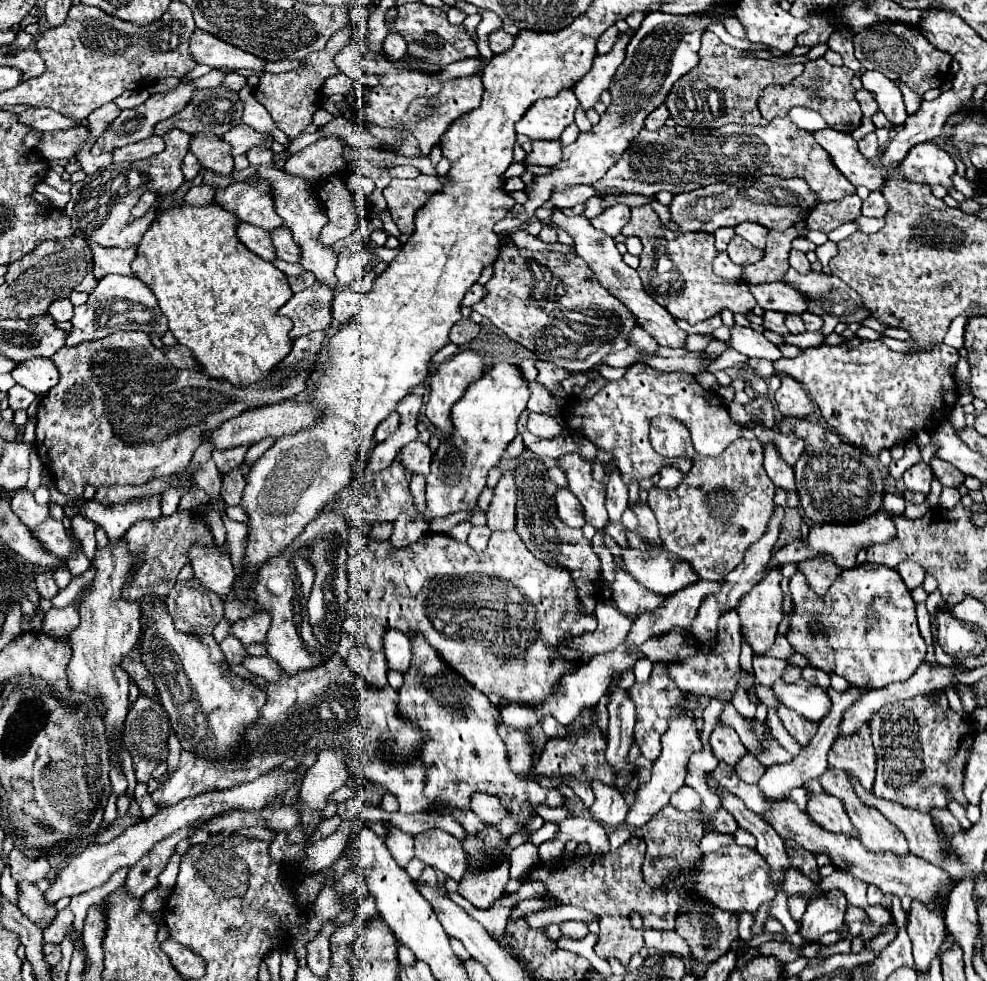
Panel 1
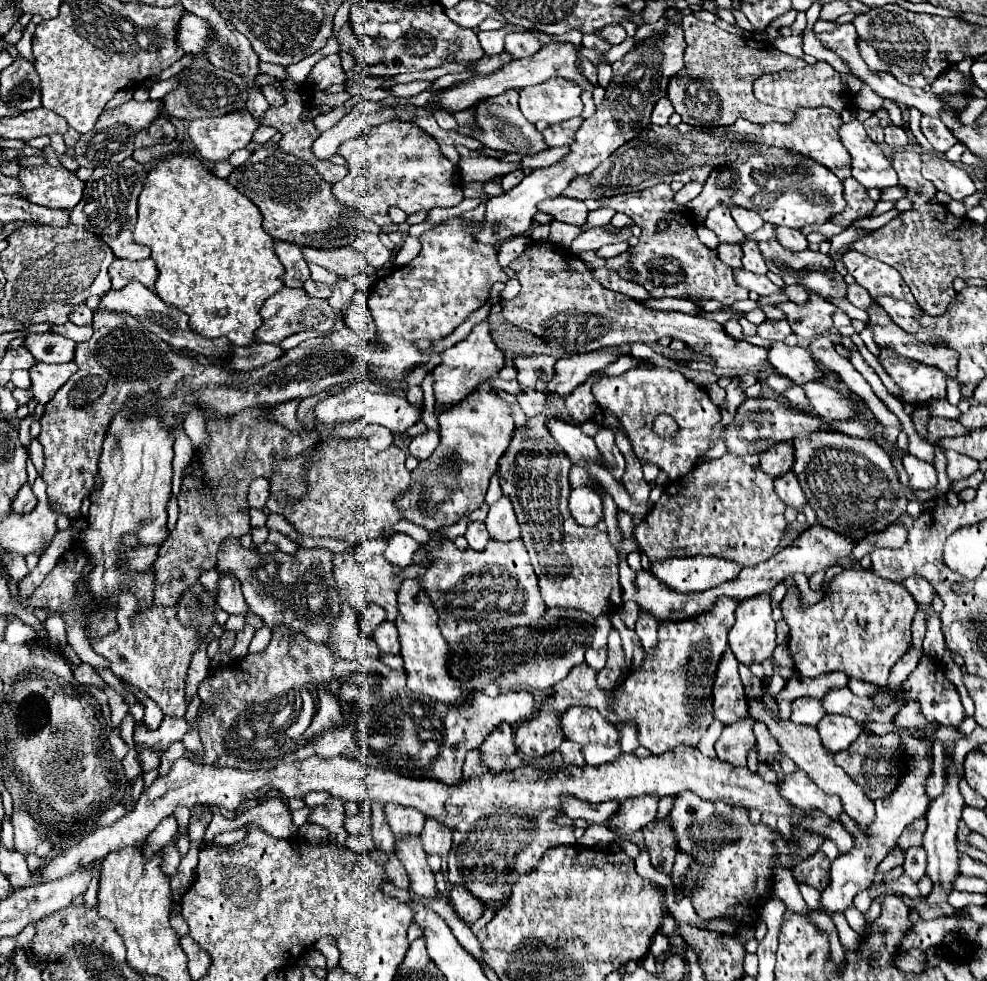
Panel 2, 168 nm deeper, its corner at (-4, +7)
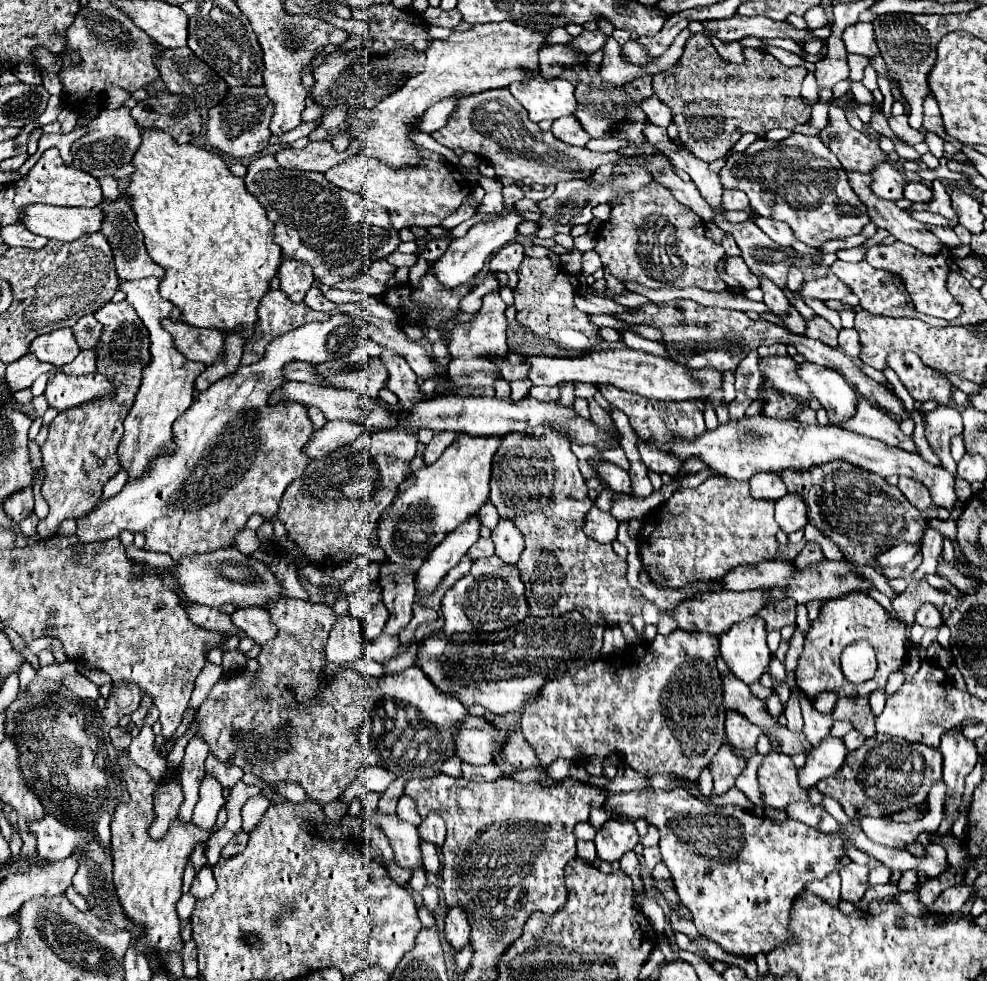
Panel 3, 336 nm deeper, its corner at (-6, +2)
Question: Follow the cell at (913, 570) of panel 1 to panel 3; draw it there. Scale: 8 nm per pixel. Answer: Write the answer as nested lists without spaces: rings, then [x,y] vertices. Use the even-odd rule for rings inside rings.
[[[925,603],[917,609],[915,613],[915,623],[919,623],[921,627],[939,627],[943,623],[939,609],[935,609],[935,605]]]

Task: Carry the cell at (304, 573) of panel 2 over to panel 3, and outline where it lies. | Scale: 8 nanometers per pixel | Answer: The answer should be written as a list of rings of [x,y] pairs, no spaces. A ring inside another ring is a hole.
[[[237,547],[217,549],[211,553],[195,555],[191,559],[183,559],[175,563],[175,573],[181,591],[187,595],[187,601],[219,607],[223,603],[231,603],[239,609],[245,607],[269,607],[281,599],[283,585],[281,581],[271,573],[269,565],[255,557],[243,555]]]

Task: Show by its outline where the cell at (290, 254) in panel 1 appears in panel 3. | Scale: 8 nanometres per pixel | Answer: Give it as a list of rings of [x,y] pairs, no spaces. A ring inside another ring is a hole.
[[[379,259],[379,261],[373,261],[367,265],[367,275],[377,279],[377,281],[389,281],[395,273],[395,267],[389,265],[385,259]]]

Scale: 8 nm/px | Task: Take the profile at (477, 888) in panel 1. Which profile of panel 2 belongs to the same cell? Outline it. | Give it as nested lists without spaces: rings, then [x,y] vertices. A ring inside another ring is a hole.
[[[457,884],[457,886],[451,888],[449,898],[451,898],[451,906],[453,906],[455,914],[467,926],[471,926],[483,914],[483,904],[465,886],[461,886],[461,884]]]

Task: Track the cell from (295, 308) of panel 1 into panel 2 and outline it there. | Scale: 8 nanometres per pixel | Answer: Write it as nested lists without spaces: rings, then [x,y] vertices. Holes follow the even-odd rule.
[[[281,288],[281,292],[273,294],[263,304],[261,318],[263,318],[263,324],[257,330],[255,342],[265,342],[265,344],[279,344],[287,336],[297,334],[301,330],[315,330],[319,334],[331,332],[331,328],[335,324],[335,314],[333,314],[333,308],[329,306],[327,300],[311,298],[311,296],[307,296],[305,290],[293,290],[293,288]]]

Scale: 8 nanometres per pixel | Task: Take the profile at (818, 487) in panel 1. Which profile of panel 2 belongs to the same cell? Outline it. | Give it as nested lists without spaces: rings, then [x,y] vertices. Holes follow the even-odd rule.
[[[813,434],[811,438],[799,438],[793,442],[795,448],[795,464],[791,472],[801,482],[801,488],[807,496],[807,502],[817,514],[817,520],[825,528],[833,528],[835,532],[841,532],[843,536],[849,536],[851,540],[861,540],[871,532],[883,532],[887,526],[899,520],[901,514],[905,514],[907,508],[907,496],[905,488],[897,478],[897,472],[893,470],[889,454],[877,446],[871,440],[853,438],[847,434]]]

